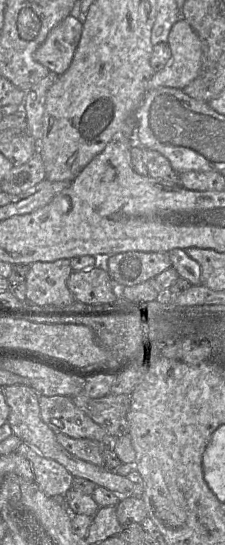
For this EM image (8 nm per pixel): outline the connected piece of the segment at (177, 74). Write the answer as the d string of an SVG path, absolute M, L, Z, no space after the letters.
M184 18L172 26L167 43L172 52L171 61L152 76L148 91L160 87L183 89L199 75L202 66L201 41Z

